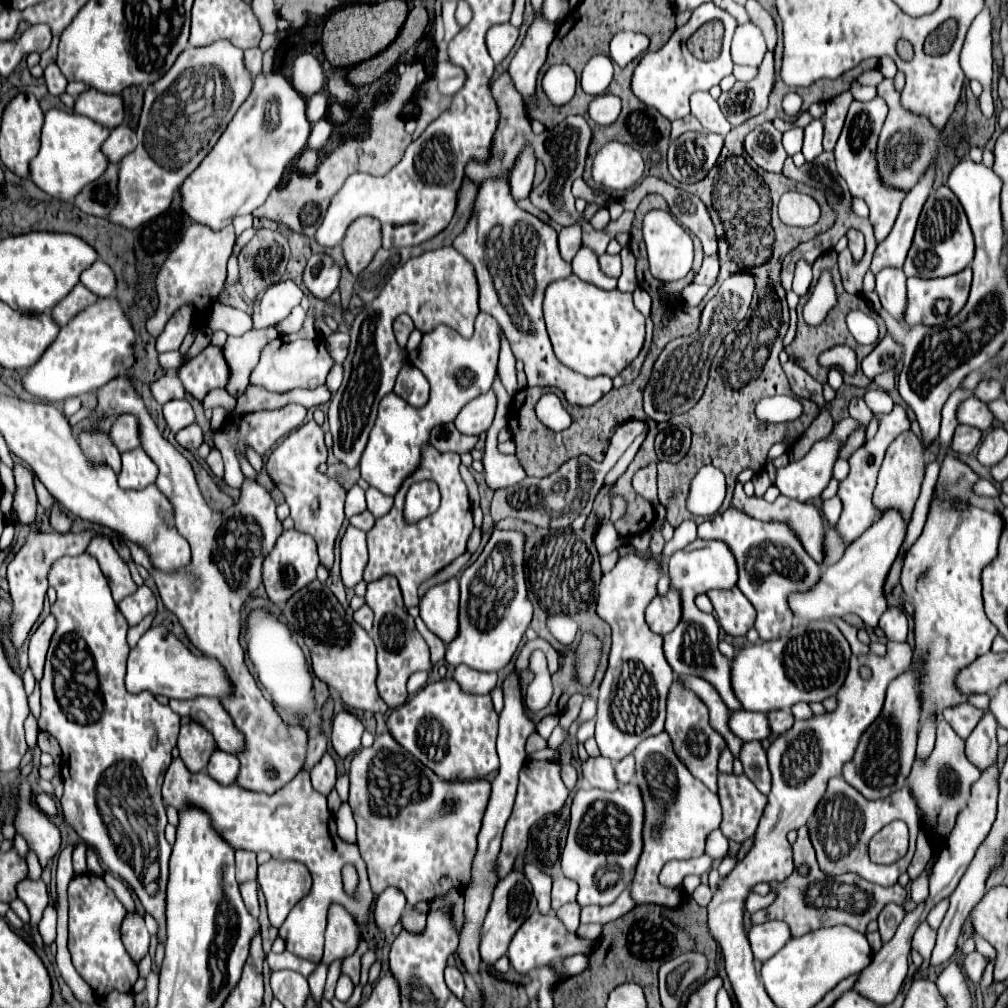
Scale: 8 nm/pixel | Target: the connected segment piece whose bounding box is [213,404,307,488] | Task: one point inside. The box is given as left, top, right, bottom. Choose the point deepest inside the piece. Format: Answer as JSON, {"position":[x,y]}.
{"position":[260,430]}

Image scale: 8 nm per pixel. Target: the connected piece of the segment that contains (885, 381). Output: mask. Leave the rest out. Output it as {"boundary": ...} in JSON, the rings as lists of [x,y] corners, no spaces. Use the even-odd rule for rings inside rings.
{"boundary":[[[889,370],[889,372],[883,372],[881,376],[877,376],[877,378],[873,378],[875,380],[875,384],[879,386],[879,388],[883,388],[883,390],[893,390],[893,386],[895,386],[895,376],[893,376],[893,370]]]}

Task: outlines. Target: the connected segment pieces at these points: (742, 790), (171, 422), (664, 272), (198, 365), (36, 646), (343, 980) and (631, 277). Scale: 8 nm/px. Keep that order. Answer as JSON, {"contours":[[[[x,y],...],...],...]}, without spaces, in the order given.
{"contours":[[[[719,774],[719,798],[723,808],[719,830],[723,836],[739,844],[749,840],[757,830],[767,796],[761,794],[745,774]]],[[[183,398],[183,400],[173,400],[169,404],[163,406],[163,416],[167,420],[167,426],[173,432],[179,432],[181,428],[187,428],[189,424],[195,422],[195,412],[191,408],[191,404]]],[[[651,210],[643,220],[643,236],[649,248],[649,262],[651,262],[651,274],[657,280],[671,282],[685,278],[693,264],[693,242],[691,236],[681,228],[681,224],[663,210]]],[[[213,345],[207,346],[199,356],[191,358],[177,370],[177,378],[183,382],[185,390],[197,400],[203,400],[205,394],[213,388],[223,388],[227,376],[227,362],[223,360],[220,348]]],[[[49,614],[41,626],[35,630],[35,634],[31,636],[31,644],[29,644],[29,666],[35,674],[35,680],[41,680],[43,676],[43,664],[45,664],[45,654],[51,642],[51,636],[57,628],[57,620],[53,620],[53,616]]],[[[341,974],[337,981],[335,998],[337,998],[339,1002],[347,1002],[347,1000],[351,998],[351,994],[353,994],[353,982],[349,980],[348,976]]],[[[629,248],[621,250],[623,258],[623,274],[619,276],[619,290],[621,292],[633,292],[637,288],[637,276],[635,276],[635,256],[631,254]]]]}

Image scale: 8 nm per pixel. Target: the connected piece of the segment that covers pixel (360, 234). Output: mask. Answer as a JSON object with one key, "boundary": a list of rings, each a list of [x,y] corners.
{"boundary":[[[363,216],[351,222],[347,234],[343,238],[343,254],[351,274],[361,274],[369,262],[373,260],[375,252],[381,248],[381,224],[375,218]]]}

